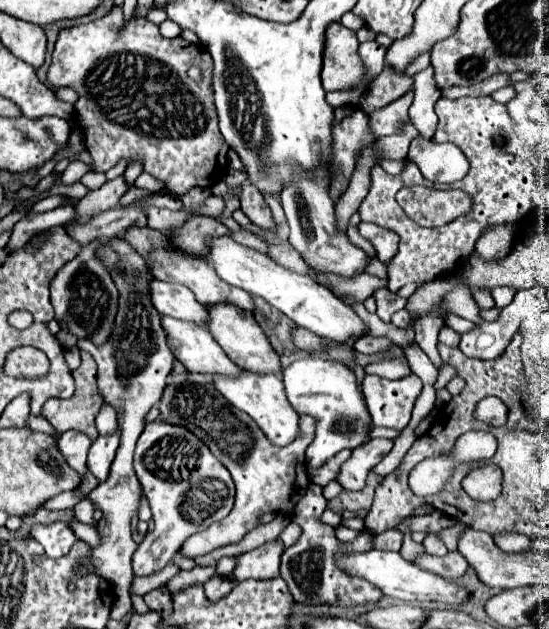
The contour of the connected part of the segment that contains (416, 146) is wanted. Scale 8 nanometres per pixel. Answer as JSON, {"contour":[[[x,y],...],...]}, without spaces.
{"contour":[[[417,136],[409,146],[407,158],[415,162],[425,178],[433,178],[441,172],[449,172],[459,168],[459,180],[467,174],[469,162],[465,154],[455,144],[437,144],[429,138]]]}

